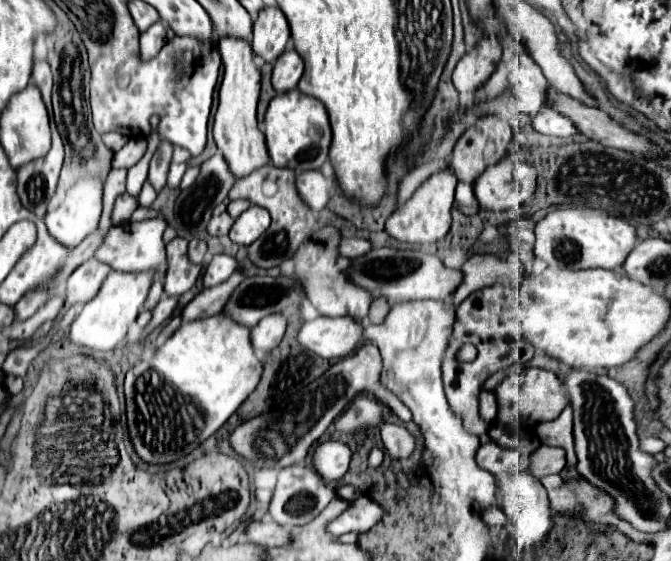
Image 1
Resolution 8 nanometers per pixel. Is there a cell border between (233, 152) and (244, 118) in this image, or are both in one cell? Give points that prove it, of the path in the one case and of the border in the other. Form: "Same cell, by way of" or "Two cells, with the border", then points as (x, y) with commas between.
Same cell, by way of (236, 134)

